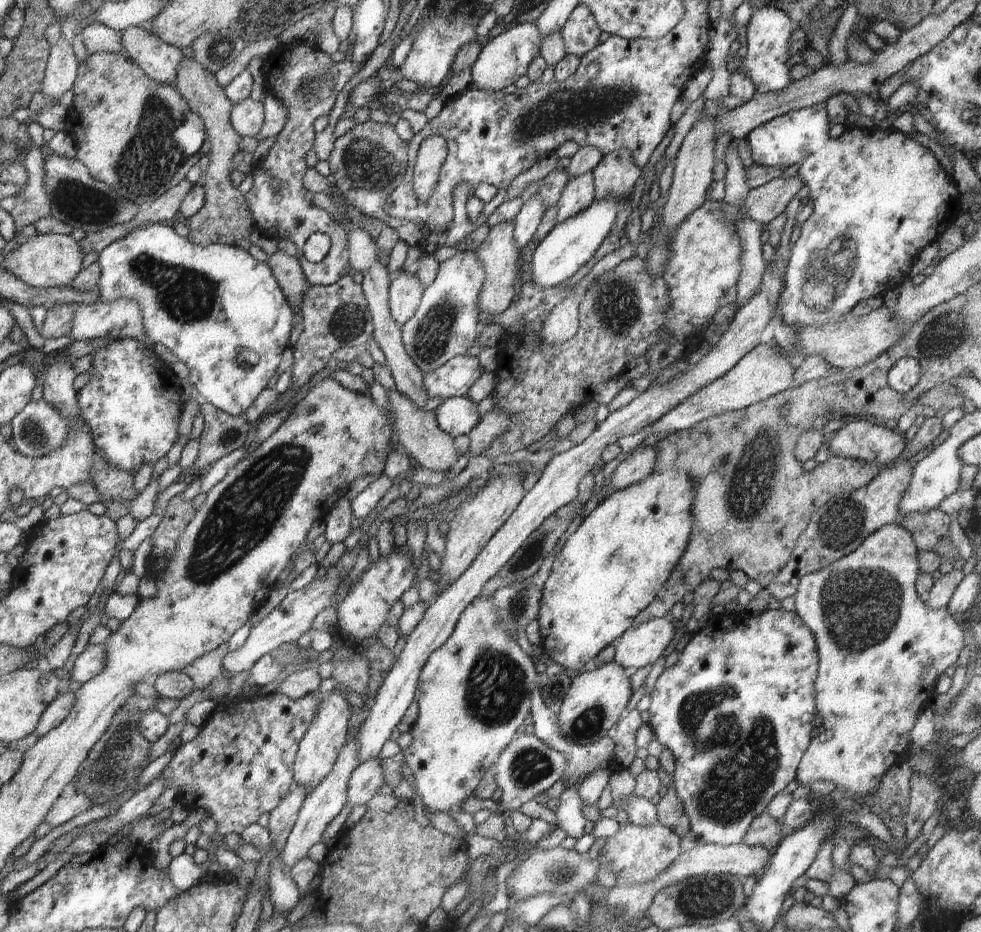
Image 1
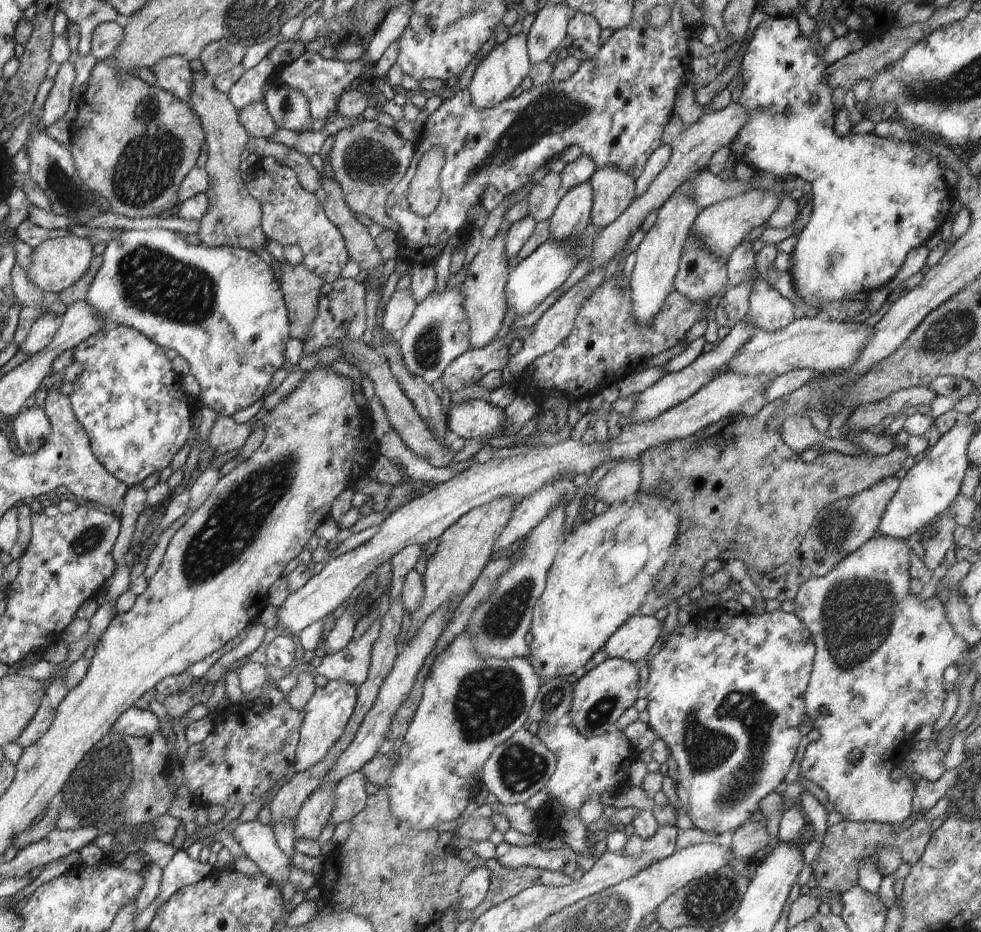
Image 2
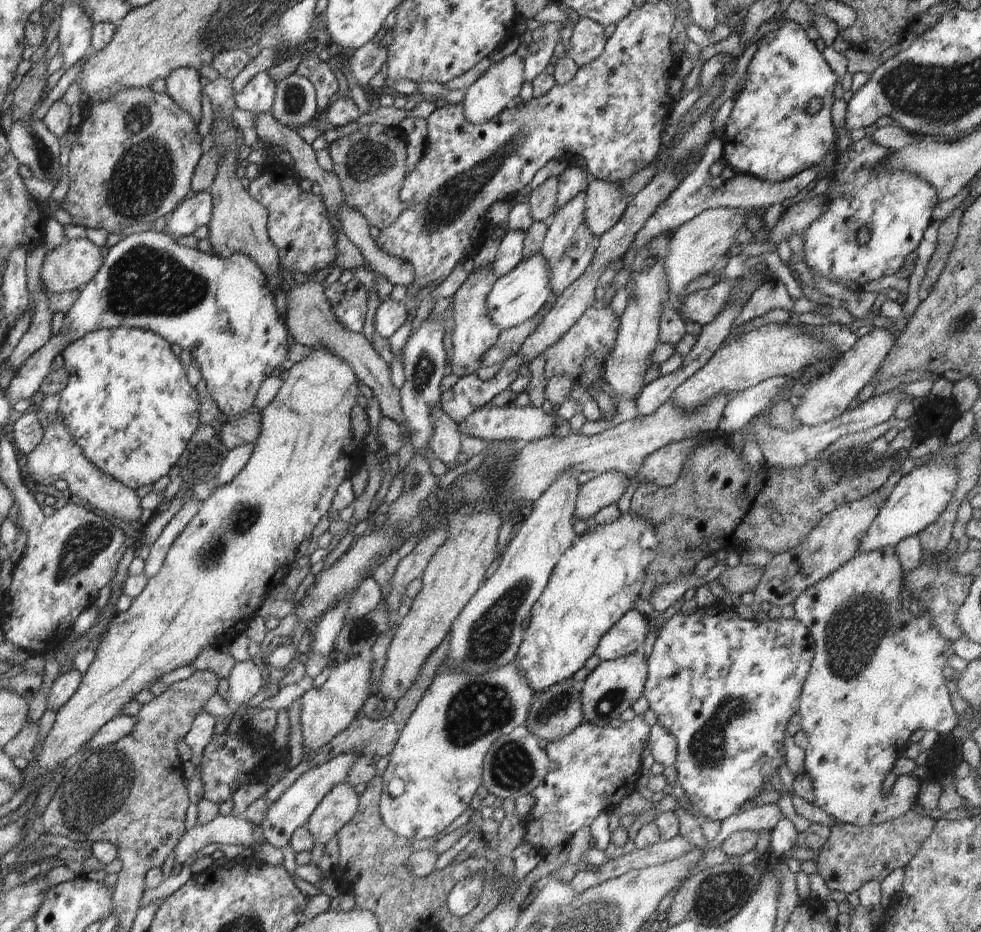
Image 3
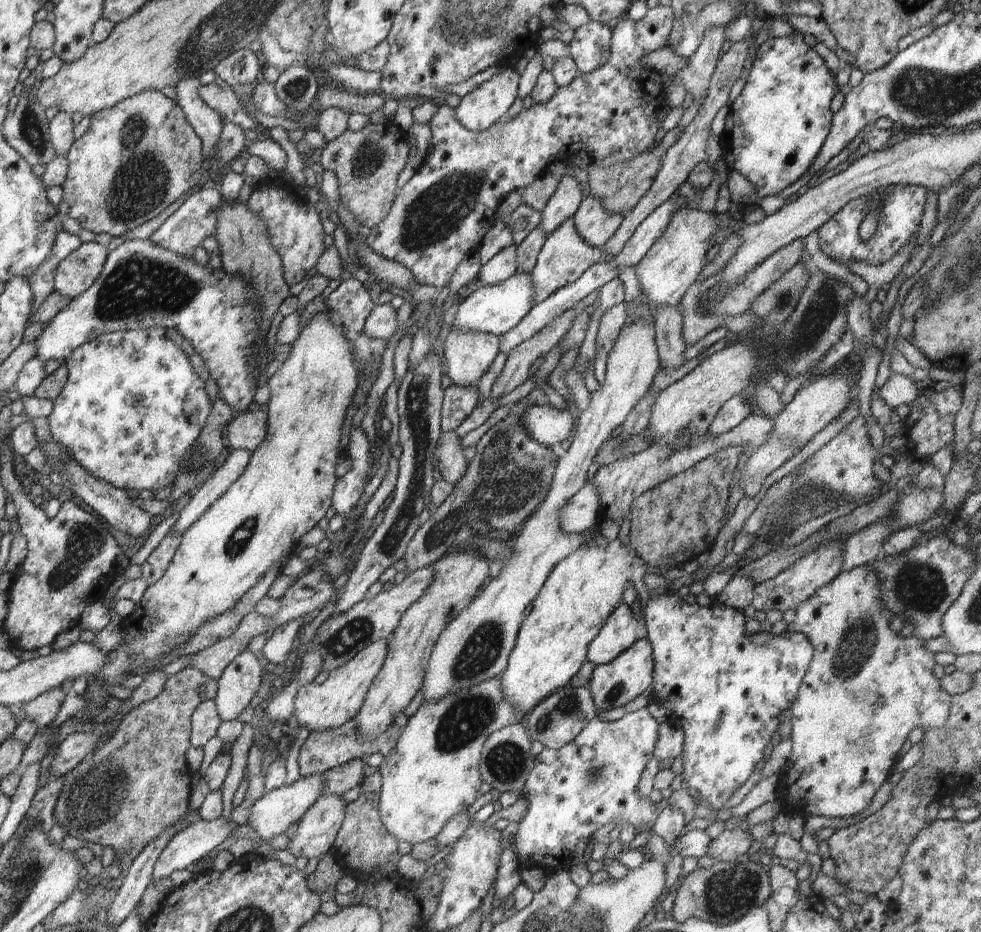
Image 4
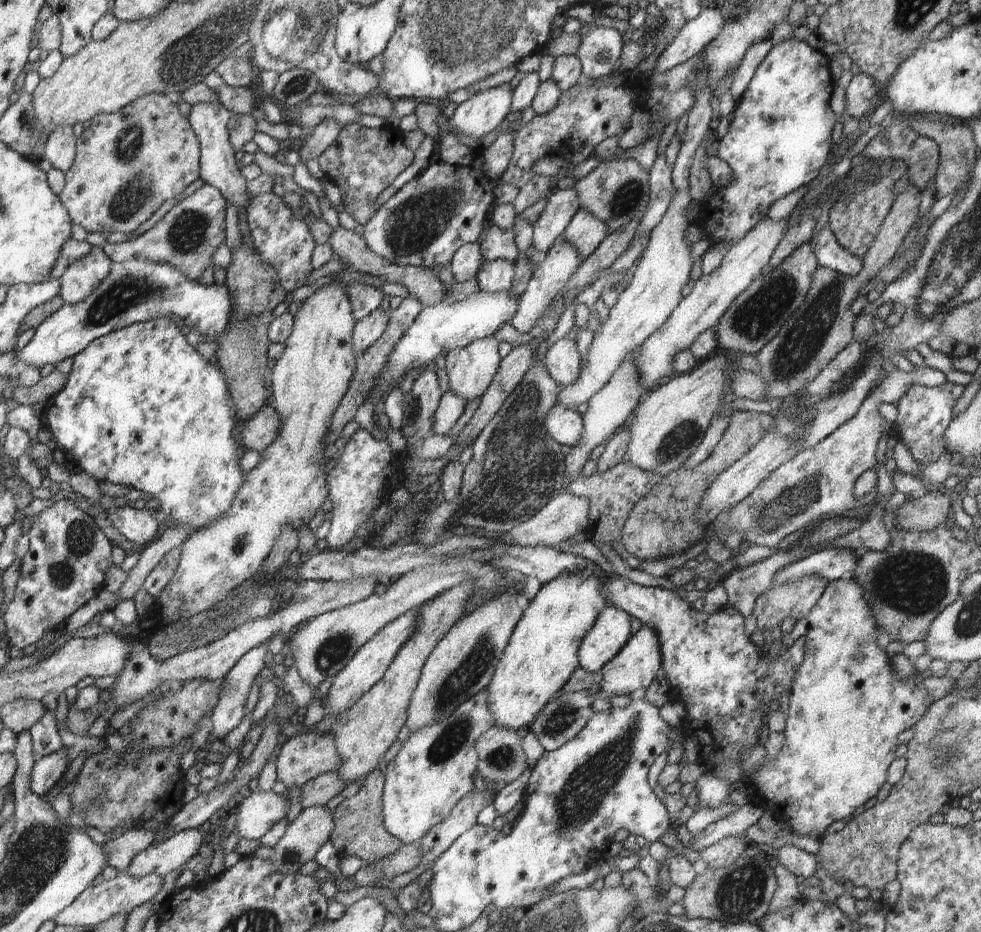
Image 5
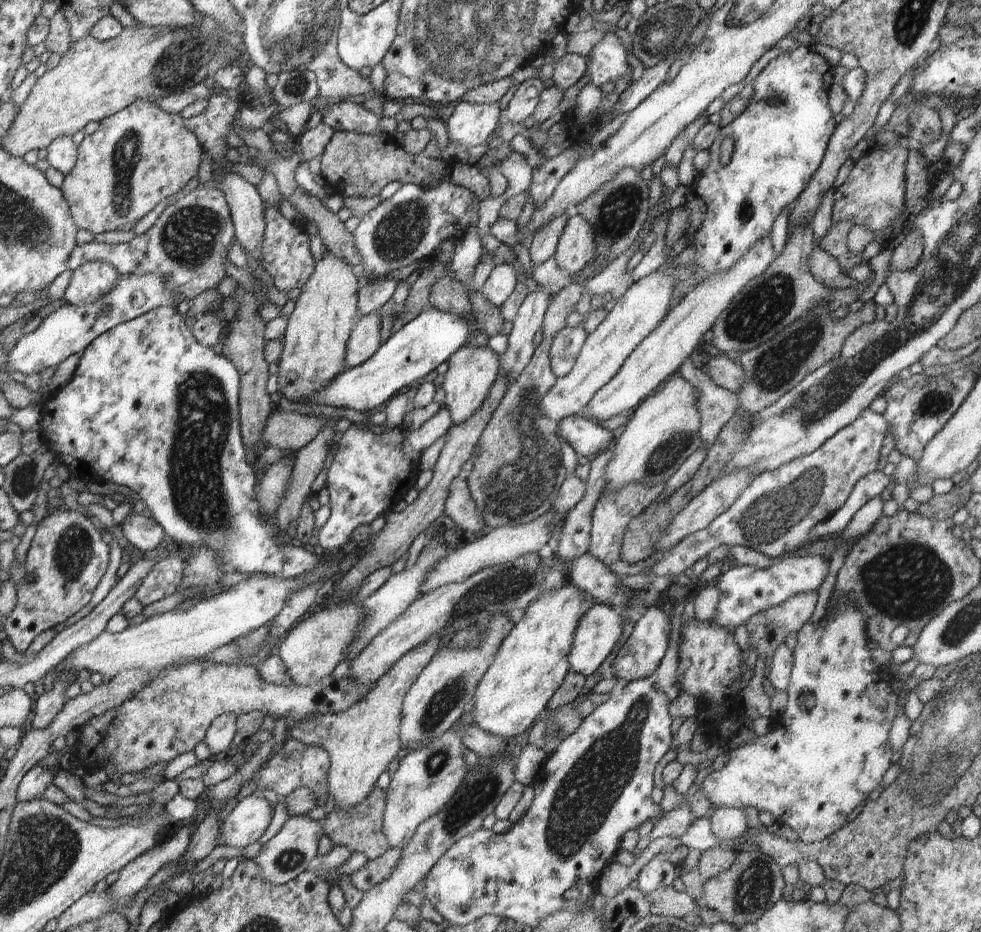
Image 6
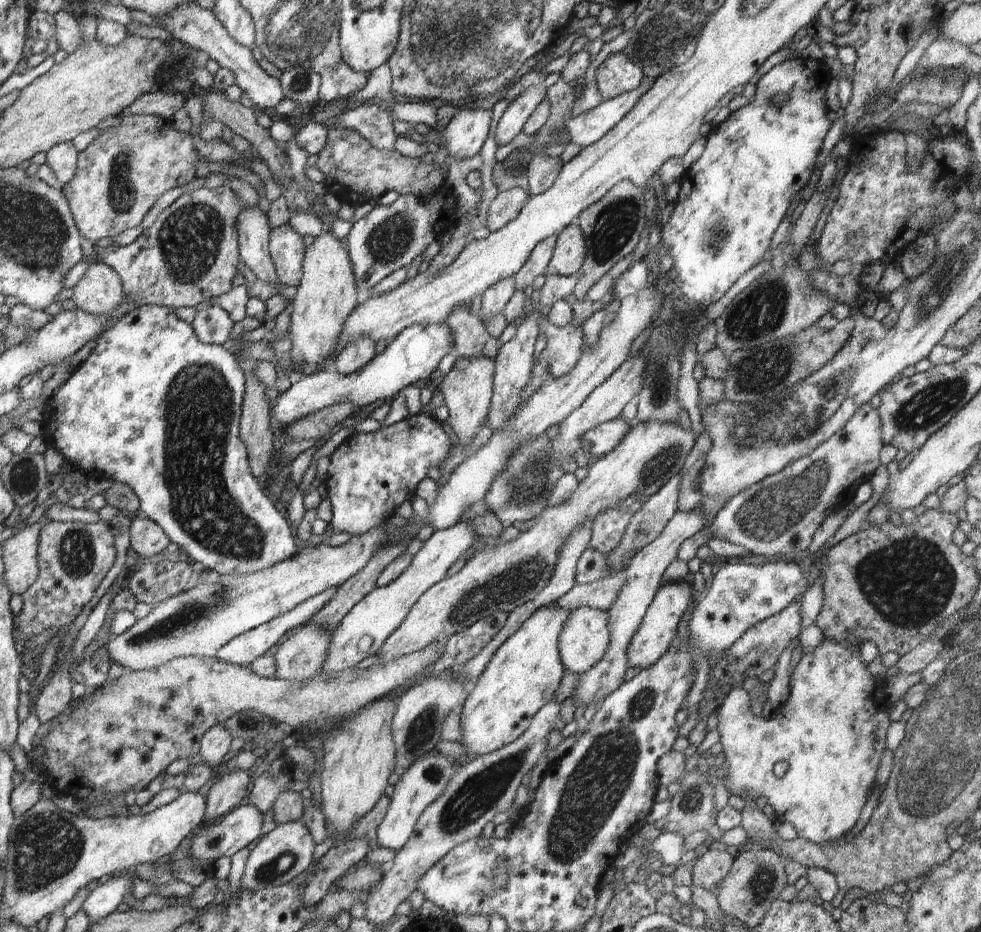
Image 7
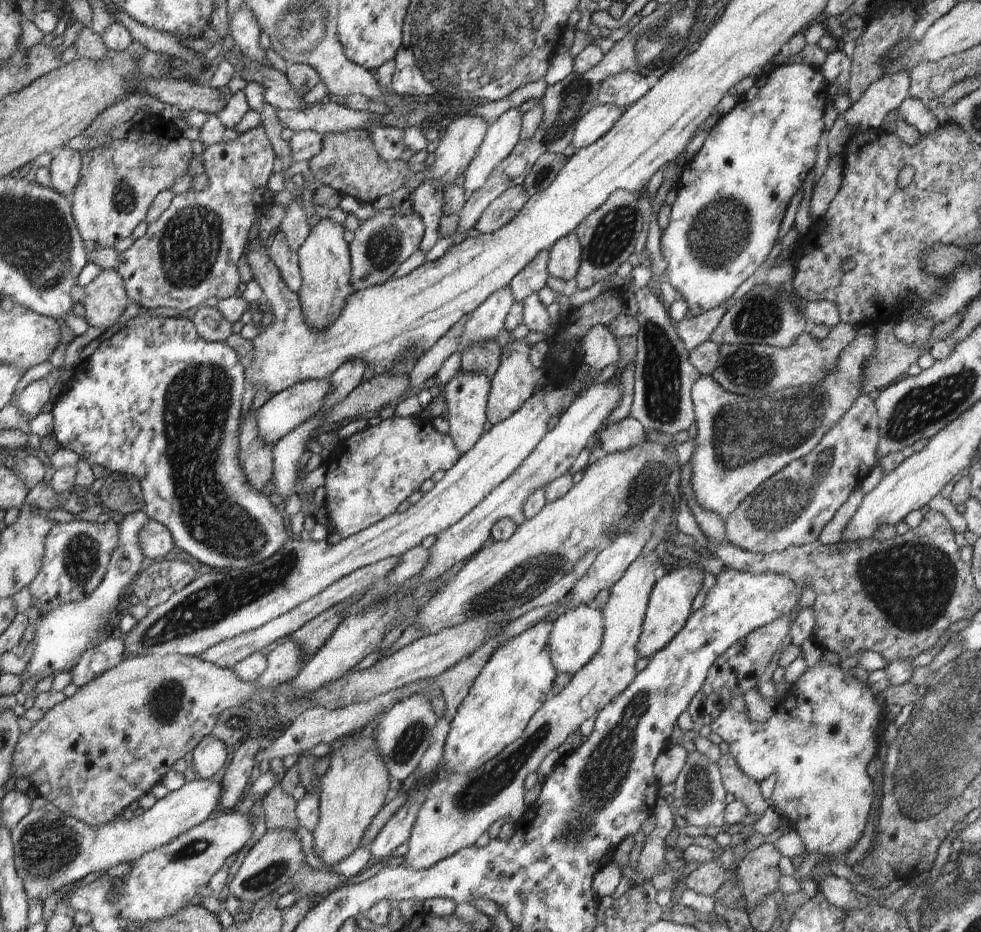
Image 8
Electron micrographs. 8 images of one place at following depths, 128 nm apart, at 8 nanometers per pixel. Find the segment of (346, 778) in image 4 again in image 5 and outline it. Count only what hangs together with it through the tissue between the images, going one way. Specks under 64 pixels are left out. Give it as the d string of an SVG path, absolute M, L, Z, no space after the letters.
M324 772L316 778L308 781L300 788L300 802L302 808L310 806L325 806L334 796L338 796L346 788L346 784L340 780L337 772Z

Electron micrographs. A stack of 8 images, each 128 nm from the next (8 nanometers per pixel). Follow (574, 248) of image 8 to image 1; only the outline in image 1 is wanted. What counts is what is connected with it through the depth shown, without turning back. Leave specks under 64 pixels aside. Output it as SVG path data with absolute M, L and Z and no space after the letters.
M620 148L604 155L604 158L591 173L594 177L595 198L598 198L598 200L604 200L608 196L626 198L626 196L632 194L636 180L641 178L641 169L633 164L632 154L626 148Z

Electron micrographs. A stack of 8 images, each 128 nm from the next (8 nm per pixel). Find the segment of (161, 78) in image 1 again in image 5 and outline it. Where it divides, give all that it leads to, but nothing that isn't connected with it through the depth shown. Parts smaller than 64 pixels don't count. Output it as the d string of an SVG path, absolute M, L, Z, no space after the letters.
M198 103L192 105L188 120L194 134L198 137L201 146L200 176L210 186L217 188L222 196L237 210L244 210L250 204L246 182L240 168L236 165L234 148L230 144L228 124L233 112L230 112L222 103Z

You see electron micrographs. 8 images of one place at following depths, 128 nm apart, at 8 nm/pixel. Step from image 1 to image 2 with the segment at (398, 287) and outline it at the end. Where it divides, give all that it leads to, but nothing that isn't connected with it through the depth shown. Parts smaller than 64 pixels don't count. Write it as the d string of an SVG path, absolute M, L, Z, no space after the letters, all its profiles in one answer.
M409 287L404 290L396 290L385 306L382 318L384 332L393 336L398 335L400 330L408 324L408 320L412 318L416 305Z

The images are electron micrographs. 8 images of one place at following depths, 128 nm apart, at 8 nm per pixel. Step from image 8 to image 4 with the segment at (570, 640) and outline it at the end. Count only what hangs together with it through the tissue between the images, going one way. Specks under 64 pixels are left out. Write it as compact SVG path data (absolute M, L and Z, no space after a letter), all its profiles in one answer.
M626 603L616 606L598 636L590 642L587 660L595 667L612 662L628 650L637 639L638 620Z

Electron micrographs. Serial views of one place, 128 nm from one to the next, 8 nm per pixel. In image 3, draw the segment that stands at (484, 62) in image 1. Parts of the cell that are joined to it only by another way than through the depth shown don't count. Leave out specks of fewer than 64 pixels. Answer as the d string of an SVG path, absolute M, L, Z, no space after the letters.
M512 53L502 60L492 64L469 88L465 90L464 114L468 122L481 124L492 120L502 110L510 106L510 102L520 94L524 80L523 60L516 53Z

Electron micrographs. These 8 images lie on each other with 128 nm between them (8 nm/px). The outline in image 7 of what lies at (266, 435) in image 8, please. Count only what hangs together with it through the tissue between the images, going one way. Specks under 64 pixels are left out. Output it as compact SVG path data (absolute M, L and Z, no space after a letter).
M447 322L444 324L412 324L408 326L387 343L384 351L376 355L362 370L354 374L340 374L333 368L324 368L321 371L306 374L299 382L291 384L290 388L276 399L276 404L272 408L274 418L278 424L273 423L277 433L283 432L283 428L294 424L306 414L312 414L326 407L335 404L354 404L356 409L367 406L380 400L392 400L398 395L402 388L408 385L427 382L432 371L438 368L440 360L448 353L454 353L455 343L452 330Z

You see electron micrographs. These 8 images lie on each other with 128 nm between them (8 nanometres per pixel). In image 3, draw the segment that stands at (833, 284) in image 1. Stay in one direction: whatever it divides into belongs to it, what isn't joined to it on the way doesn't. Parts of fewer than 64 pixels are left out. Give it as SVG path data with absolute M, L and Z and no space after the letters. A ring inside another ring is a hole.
M784 21L778 30L768 32L758 41L757 51L746 70L745 83L734 97L734 107L725 124L721 138L722 157L735 173L750 174L768 182L782 182L812 167L818 168L818 174L826 173L826 177L832 174L827 191L823 194L828 196L824 214L820 214L802 232L804 262L812 272L831 282L846 288L858 286L865 289L869 283L896 274L904 266L906 256L918 248L926 228L933 221L932 212L939 198L935 188L922 180L922 176L900 168L886 170L884 162L891 151L876 144L872 136L866 135L844 152L836 151L831 108L837 80L822 53L816 49L815 42L806 35L805 28L794 21ZM814 98L822 100L822 108L816 114L808 114L806 104ZM862 228L870 231L870 240L866 244L858 244L858 232Z

